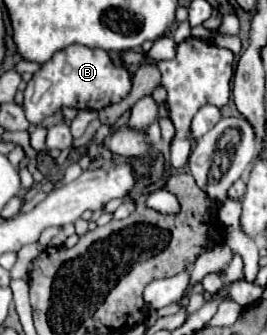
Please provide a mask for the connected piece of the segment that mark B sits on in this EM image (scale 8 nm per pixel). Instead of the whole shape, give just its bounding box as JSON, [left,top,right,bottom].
[22,44,132,124]

